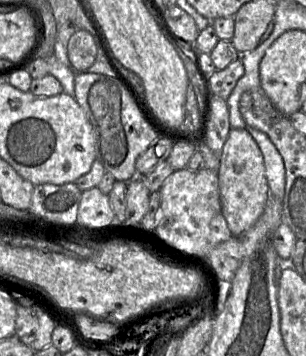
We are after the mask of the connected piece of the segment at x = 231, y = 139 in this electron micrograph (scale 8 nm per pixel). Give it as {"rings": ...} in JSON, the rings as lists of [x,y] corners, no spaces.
{"rings":[[[230,129],[222,149],[217,174],[221,211],[232,236],[237,237],[256,222],[268,199],[263,155],[247,130]]]}

